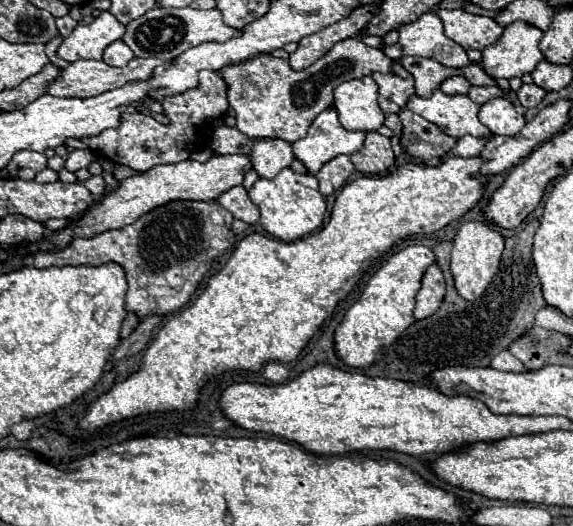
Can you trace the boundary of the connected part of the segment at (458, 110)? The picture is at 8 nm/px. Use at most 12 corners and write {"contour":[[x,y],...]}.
{"contour":[[466,94],[414,96],[406,108],[444,134],[488,136]]}

